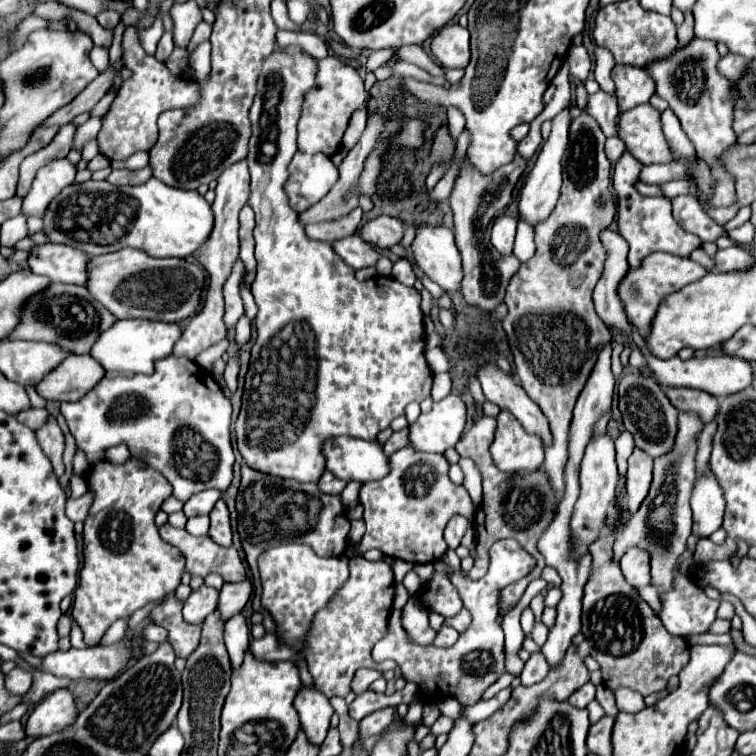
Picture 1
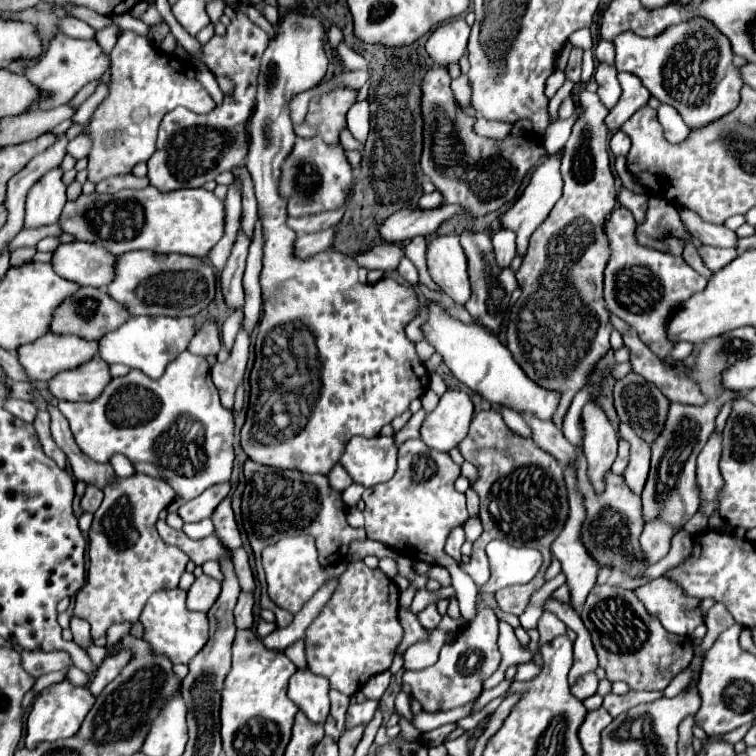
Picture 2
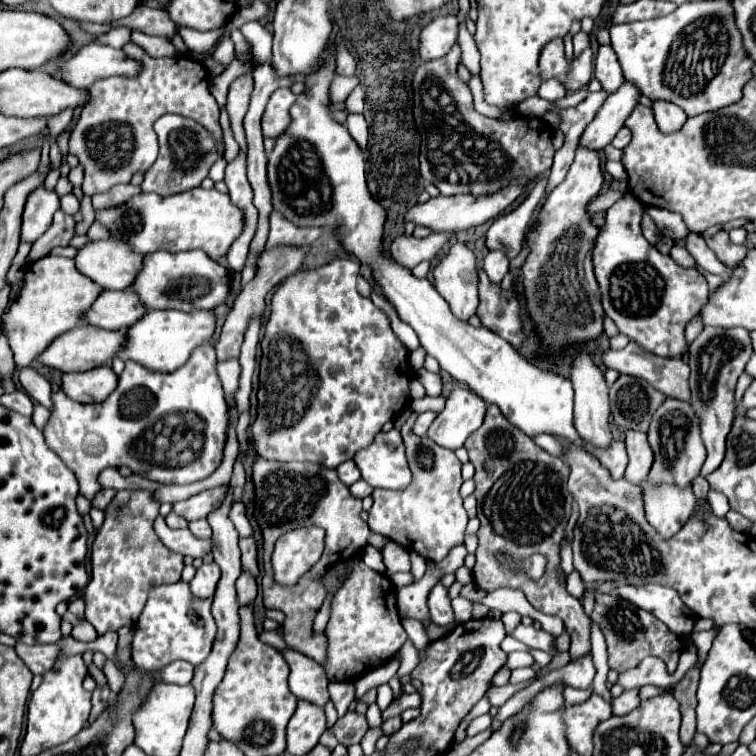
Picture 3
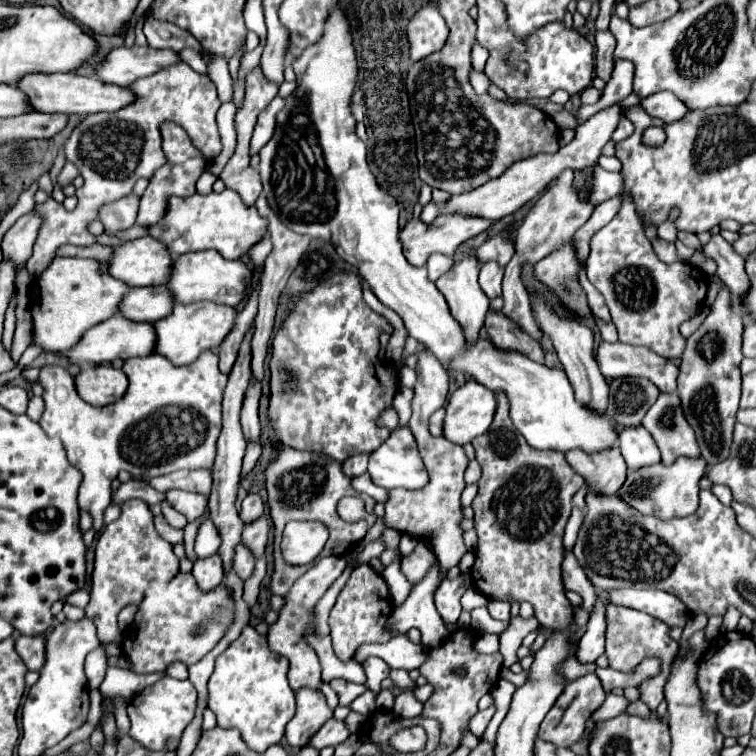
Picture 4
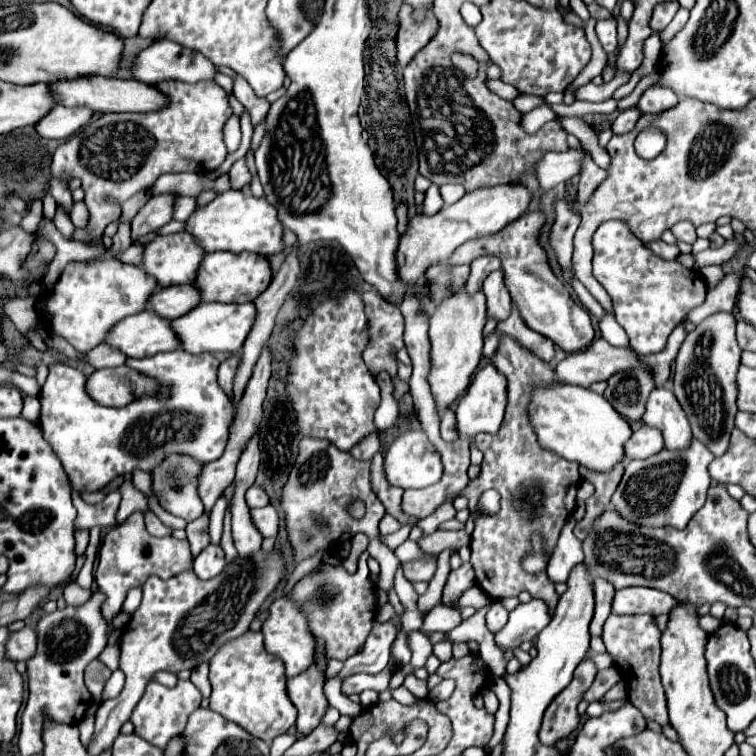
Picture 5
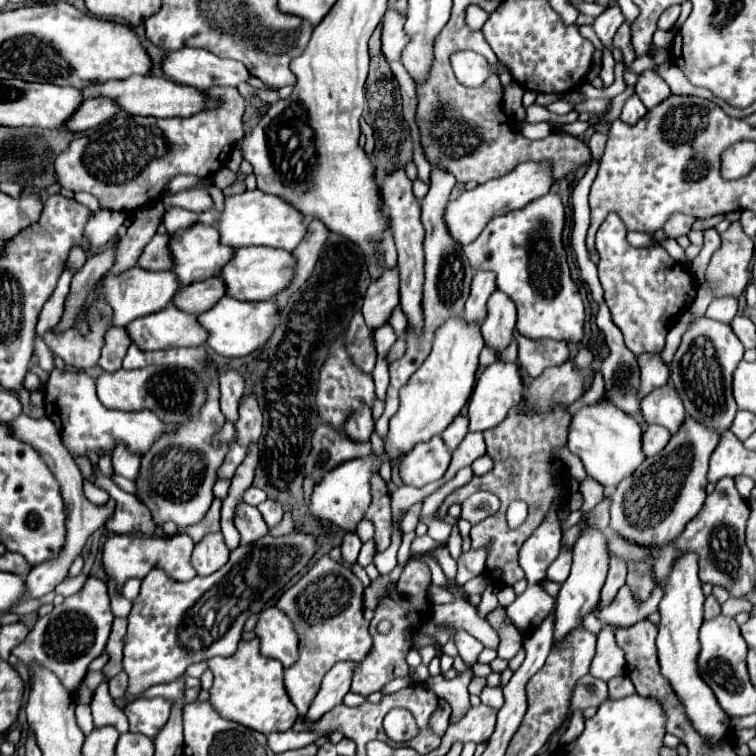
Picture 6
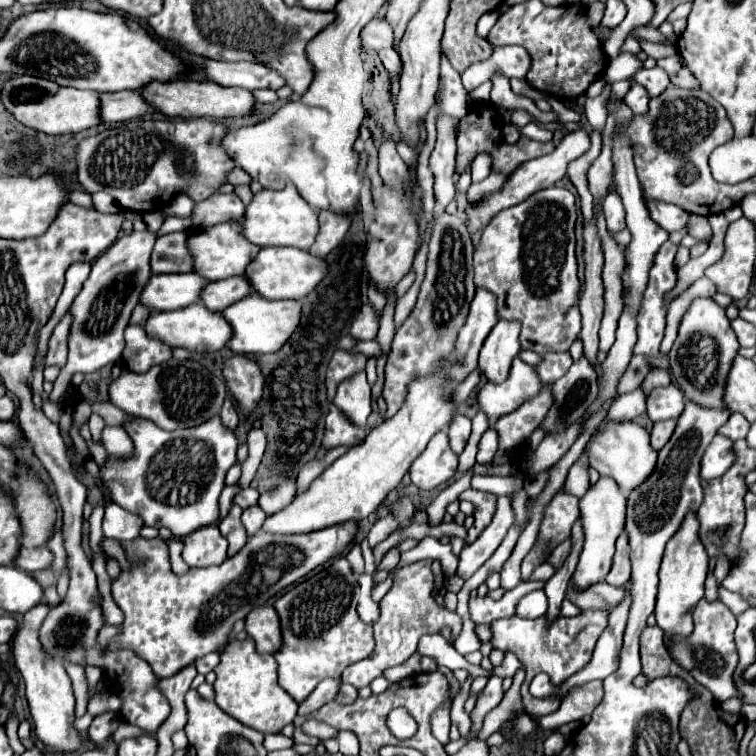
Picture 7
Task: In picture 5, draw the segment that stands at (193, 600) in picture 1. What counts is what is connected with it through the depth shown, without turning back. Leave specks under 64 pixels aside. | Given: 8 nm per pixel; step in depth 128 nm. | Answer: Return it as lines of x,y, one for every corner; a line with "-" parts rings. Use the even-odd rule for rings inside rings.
206,546
198,558
194,560
192,568
194,568
194,574
200,578
200,580
210,580
214,576
218,576
222,570
224,570
226,562
224,562
224,552
220,546

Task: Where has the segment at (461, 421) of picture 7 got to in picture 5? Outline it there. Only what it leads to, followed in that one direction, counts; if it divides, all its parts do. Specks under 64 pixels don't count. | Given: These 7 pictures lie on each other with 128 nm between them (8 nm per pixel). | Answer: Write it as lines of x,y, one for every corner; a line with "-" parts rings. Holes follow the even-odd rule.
448,408
442,412
442,420
440,420
440,436
442,440
456,440
458,432
456,432
456,418
454,412

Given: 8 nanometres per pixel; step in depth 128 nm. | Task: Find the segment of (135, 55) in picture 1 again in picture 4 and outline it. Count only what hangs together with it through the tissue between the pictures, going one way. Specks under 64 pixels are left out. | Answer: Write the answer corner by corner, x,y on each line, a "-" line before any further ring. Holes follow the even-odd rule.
176,62
162,68
158,74
136,80
128,86
136,100
122,110
116,112
100,112
88,114
84,120
72,130
68,142
64,144
66,160
74,162
80,170
84,184
76,190
78,206
72,211
66,211
61,203
52,197
46,202
35,206
36,212
42,216
44,226
34,244
34,252
26,264
32,278
38,278
42,270
54,258
58,246
76,244
90,246
94,244
94,236
88,234
86,224
98,218
98,208
106,202
114,202
132,192
132,186
138,178
150,178
156,168
164,164
164,152
160,148
160,130
158,126
164,120
176,122
188,130
196,148
208,158
216,158
222,150
220,132
216,124
216,112
220,108
220,100
216,96
216,86
204,74
194,72
186,62

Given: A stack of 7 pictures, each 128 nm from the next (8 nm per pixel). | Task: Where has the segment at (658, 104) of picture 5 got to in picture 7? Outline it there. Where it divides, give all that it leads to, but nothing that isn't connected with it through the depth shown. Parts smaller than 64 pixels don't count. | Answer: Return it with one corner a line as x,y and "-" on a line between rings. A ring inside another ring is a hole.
654,66
654,68
650,68
650,70
638,70
638,72
634,74
634,80
636,80
640,86
646,88
646,92
648,92
650,98
660,96
660,94
670,86
668,74
666,74
662,68
658,68
658,66

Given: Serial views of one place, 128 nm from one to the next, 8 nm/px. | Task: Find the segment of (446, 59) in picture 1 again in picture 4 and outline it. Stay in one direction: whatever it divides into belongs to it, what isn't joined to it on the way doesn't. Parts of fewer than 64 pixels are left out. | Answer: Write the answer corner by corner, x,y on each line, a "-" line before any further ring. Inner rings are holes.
422,8
408,24
410,58
418,62
438,48
444,48
446,38
448,26
446,20
440,16
438,8

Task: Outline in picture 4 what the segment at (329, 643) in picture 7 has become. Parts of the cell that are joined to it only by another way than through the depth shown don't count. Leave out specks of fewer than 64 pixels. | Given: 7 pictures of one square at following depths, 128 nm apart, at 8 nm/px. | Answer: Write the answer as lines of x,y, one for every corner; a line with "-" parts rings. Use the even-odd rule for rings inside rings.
370,564
356,566
338,594
338,600
330,612
330,636
334,642
334,652
340,660
350,660
354,658
356,650
362,644
382,644
394,638
398,632
388,630
388,618
392,614
392,596
388,590
386,580
382,574
378,574
-
301,688
296,691
296,714
286,724
286,742
292,748
304,748
326,720
332,718
332,710
326,704
321,691

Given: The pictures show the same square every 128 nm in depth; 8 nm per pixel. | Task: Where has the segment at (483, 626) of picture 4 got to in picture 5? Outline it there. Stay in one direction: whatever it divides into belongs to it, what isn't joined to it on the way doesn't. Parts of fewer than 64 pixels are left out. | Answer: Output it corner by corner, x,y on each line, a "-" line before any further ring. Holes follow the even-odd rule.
472,586
472,588
468,588
468,590
462,594
460,606
472,606
472,608
476,608
476,610
482,610
482,608
486,606
486,596
484,596
484,592
482,592
478,586

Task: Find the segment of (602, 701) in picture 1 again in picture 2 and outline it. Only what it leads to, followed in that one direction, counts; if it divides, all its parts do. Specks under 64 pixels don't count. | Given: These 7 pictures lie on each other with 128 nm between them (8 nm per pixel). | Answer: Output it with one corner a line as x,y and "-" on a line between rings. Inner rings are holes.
630,690
630,694
626,694
626,696
616,696
616,694
610,692
610,694
604,696
602,706
616,718
618,714
622,714
622,712
626,712
626,710
638,706
638,704
654,702
654,700
662,698
662,696
664,696
662,692
634,692
634,690

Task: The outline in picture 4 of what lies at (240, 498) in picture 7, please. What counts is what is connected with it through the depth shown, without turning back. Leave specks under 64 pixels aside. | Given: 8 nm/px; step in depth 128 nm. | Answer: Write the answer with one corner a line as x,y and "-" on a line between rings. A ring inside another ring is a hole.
248,494
244,500
242,500
242,506
240,506
240,520
244,524
252,524
252,520
258,520
264,512
264,502
258,494

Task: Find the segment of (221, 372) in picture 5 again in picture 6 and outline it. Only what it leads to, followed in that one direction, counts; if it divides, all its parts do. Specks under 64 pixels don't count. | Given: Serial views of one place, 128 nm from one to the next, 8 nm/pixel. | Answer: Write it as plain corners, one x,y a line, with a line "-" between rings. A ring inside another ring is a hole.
224,370
220,374
220,408
222,414
236,422
238,418
238,402
244,394
244,378
236,370

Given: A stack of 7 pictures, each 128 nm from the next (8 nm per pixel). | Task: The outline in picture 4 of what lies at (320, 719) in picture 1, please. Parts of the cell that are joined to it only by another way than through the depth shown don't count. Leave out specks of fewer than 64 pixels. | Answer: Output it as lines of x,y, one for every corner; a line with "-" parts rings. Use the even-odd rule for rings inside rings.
330,556
330,558
322,558
320,562
316,562
302,578
298,578
290,590
290,594
286,596
286,604
280,610
278,620
270,626
268,630
268,646
272,652
286,656
290,660
290,670
288,670
288,682
292,690
300,690
300,688
312,688
312,690
320,690
322,684
322,670
320,670
320,662
316,652
304,642
304,630
308,628
310,622
310,610
316,606
316,602
322,598
322,594
332,586
332,582
344,572
346,568
346,558
344,556

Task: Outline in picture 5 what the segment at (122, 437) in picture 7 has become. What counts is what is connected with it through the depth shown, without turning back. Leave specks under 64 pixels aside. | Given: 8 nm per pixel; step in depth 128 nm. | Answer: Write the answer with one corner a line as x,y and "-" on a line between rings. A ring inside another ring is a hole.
134,472
132,474
132,480
134,480
134,486
144,492
146,496
152,496
154,498
154,492
152,492
152,476
148,472

